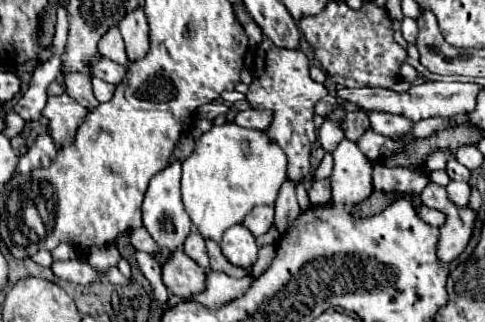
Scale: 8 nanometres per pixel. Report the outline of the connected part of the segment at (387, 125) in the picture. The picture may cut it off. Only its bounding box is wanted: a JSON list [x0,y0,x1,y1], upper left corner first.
[369,113,413,137]

